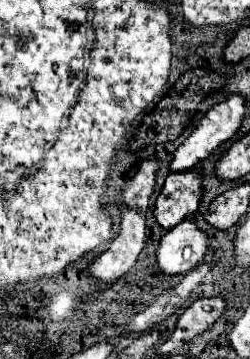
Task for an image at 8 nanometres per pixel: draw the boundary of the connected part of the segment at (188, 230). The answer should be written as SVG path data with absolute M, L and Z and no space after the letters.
M185 218L175 228L167 230L157 250L159 272L165 276L185 274L195 268L209 250L209 236L193 218Z

